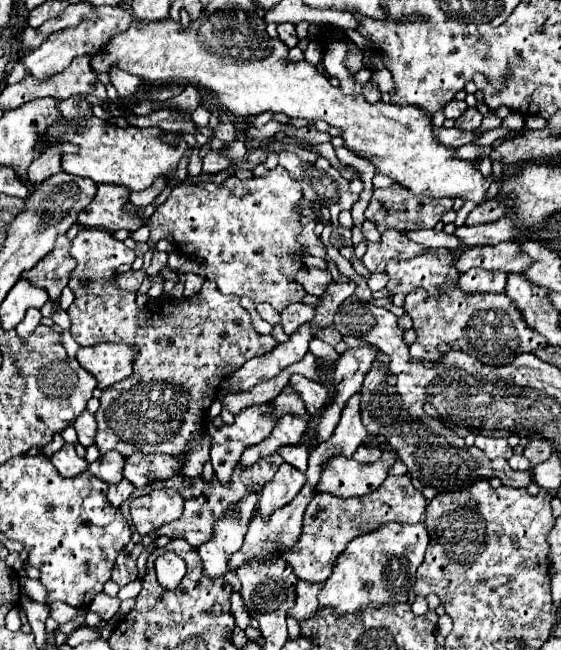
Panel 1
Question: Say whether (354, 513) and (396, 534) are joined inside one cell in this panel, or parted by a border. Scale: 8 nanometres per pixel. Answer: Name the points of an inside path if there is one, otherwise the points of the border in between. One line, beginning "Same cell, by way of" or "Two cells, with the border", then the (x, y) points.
Two cells, with the border (350, 542), (353, 539), (359, 538), (359, 535), (366, 535), (371, 531), (376, 531), (379, 527), (383, 527), (386, 524), (415, 524), (421, 522)

